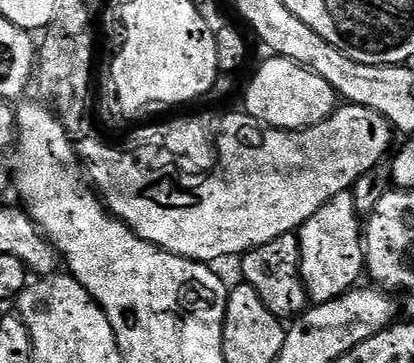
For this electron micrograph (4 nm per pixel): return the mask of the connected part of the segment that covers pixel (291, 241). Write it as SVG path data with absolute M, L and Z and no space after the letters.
M297 232L271 238L271 242L252 248L240 257L239 264L240 279L249 284L251 290L255 290L255 294L263 298L263 306L267 306L267 310L271 310L271 314L275 314L283 322L292 321L310 307L309 295L301 281L301 241Z

